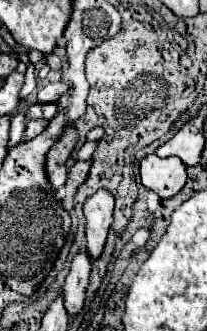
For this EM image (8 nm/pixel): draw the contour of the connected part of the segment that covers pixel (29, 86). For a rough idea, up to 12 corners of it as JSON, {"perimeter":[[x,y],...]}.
{"perimeter":[[34,66],[25,72],[25,83],[20,91],[24,100],[36,87]]}

